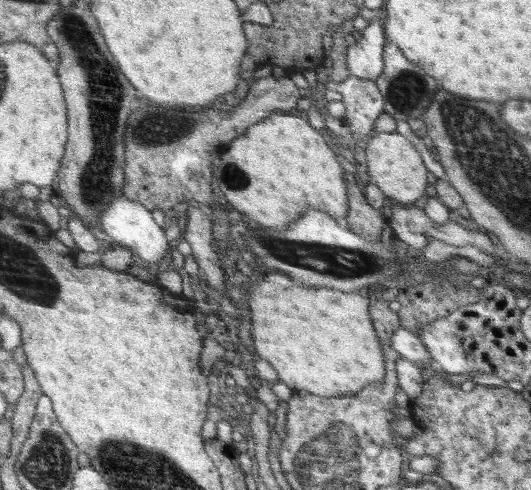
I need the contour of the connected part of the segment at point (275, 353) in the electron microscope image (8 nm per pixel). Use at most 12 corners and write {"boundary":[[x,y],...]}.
{"boundary":[[246,287],[258,362],[338,397],[386,377],[368,299]]}

